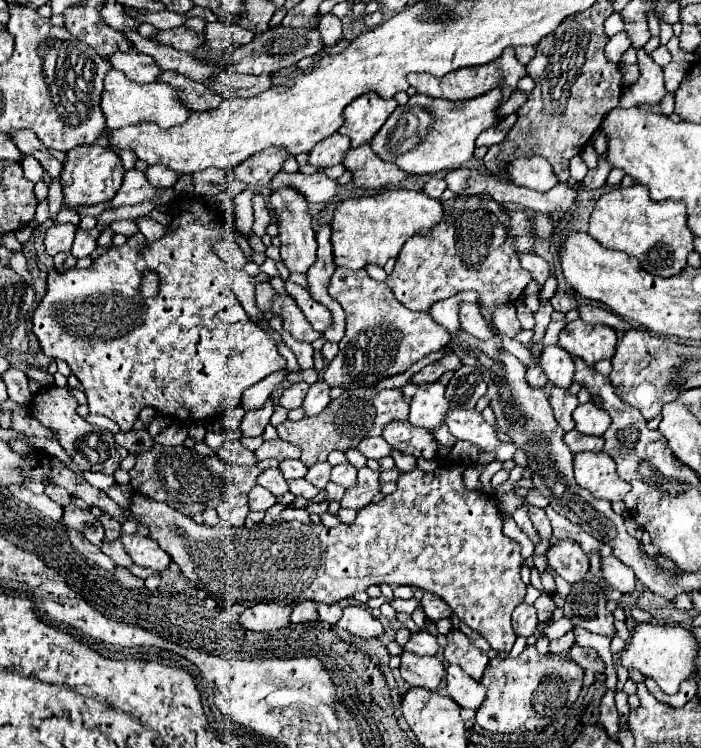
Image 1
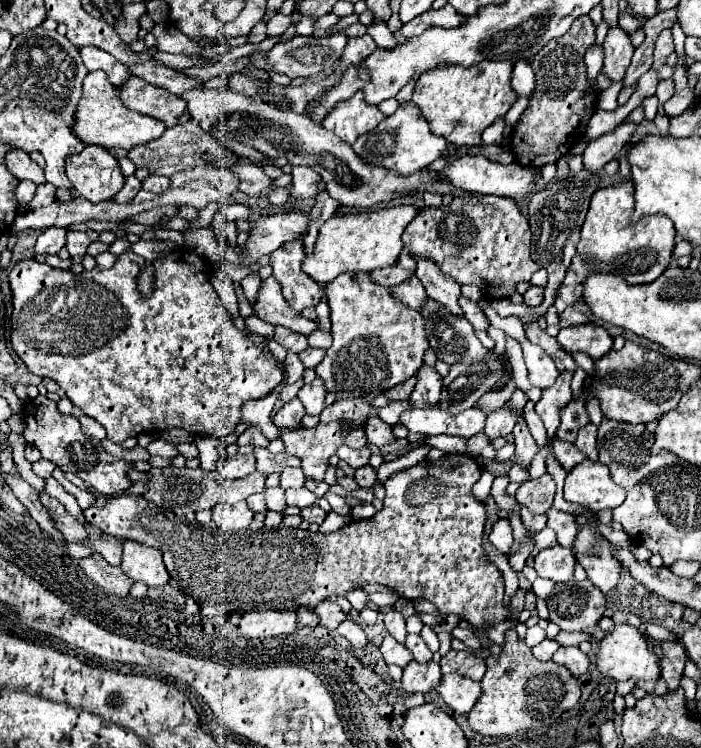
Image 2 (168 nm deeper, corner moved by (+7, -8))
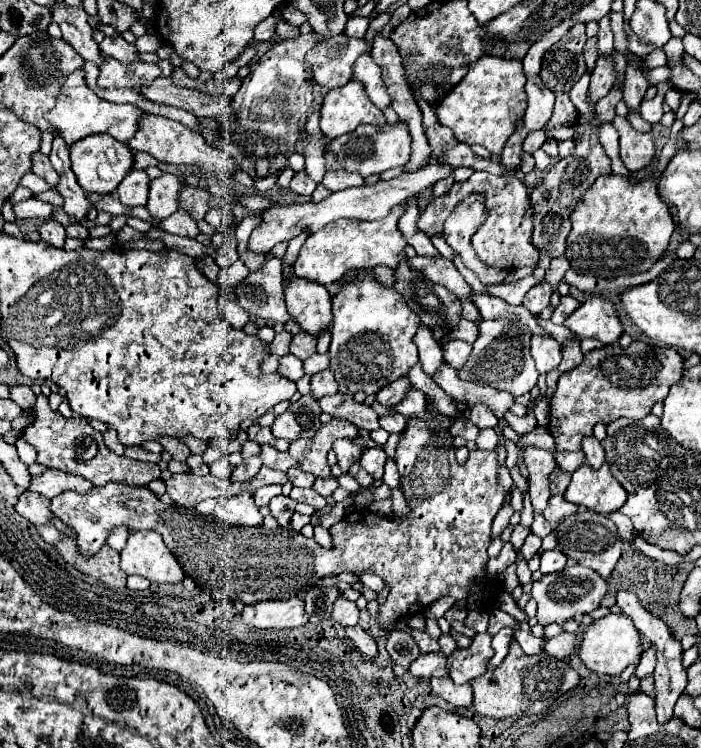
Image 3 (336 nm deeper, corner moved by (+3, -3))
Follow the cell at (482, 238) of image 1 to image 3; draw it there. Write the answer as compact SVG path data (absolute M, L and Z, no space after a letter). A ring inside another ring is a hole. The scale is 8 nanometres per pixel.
M476 171L476 173L472 173L472 177L468 181L454 183L452 189L448 191L448 195L434 199L424 209L424 213L418 219L418 229L424 231L430 239L436 235L442 235L444 221L448 219L448 215L458 207L458 203L464 197L468 197L472 193L484 195L484 205L486 205L484 223L472 235L472 247L474 247L476 255L480 257L480 261L490 267L504 269L504 271L514 271L520 267L536 267L540 253L536 251L536 247L532 247L532 241L530 241L532 207L530 207L530 199L528 199L528 191L526 191L524 183L514 175L492 175L486 171Z

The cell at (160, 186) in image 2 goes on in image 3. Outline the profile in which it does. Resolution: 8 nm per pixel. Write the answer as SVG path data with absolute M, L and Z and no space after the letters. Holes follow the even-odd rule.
M162 173L160 177L150 181L150 193L148 193L148 211L152 217L164 219L170 217L178 209L178 191L182 183L176 175L172 173Z

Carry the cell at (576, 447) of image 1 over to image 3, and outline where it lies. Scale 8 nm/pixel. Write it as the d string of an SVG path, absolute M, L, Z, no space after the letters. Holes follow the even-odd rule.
M558 451L558 453L556 453L556 463L558 463L564 471L574 473L574 471L584 463L584 453L582 453L582 451L576 451L576 453L572 453L572 451Z

